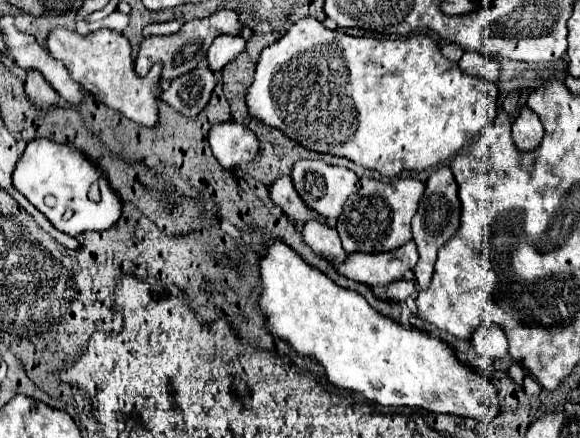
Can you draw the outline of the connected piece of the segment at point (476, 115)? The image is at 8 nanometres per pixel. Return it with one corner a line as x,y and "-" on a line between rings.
306,17
296,21
280,41
262,49
254,83
246,93
246,105
256,121
282,131
306,149
346,157
394,177
406,169
424,171
436,167
474,141
496,119
498,89
494,83
462,73
456,63
442,57
438,45
426,35
394,41
350,37

